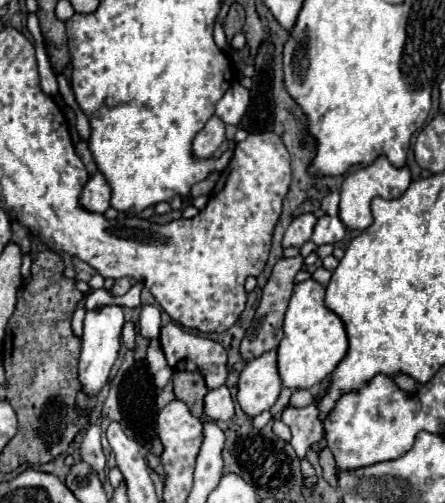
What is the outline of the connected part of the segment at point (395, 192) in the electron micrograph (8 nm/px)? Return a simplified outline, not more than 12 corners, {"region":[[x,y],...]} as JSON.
{"region":[[380,155],[350,173],[338,217],[348,229],[372,225],[374,197],[400,197],[410,167]]}

